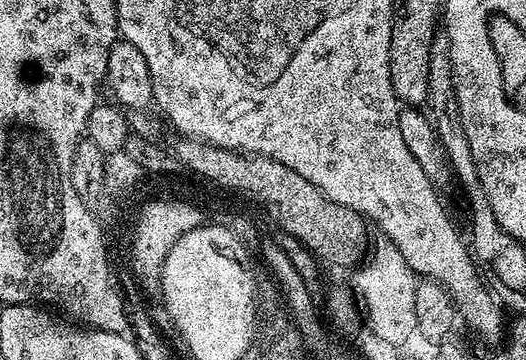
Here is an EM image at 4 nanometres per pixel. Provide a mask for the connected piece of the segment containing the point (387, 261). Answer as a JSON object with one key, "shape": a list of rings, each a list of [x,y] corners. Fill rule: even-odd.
{"shape":[[[384,236],[378,239],[378,242],[376,239],[372,243],[371,253],[363,264],[354,269],[358,270],[353,274],[352,289],[363,307],[363,318],[369,321],[368,333],[379,336],[379,340],[400,344],[411,332],[417,330],[415,292],[419,278],[409,267],[407,260],[403,260],[403,252],[399,252],[393,242]]]}

